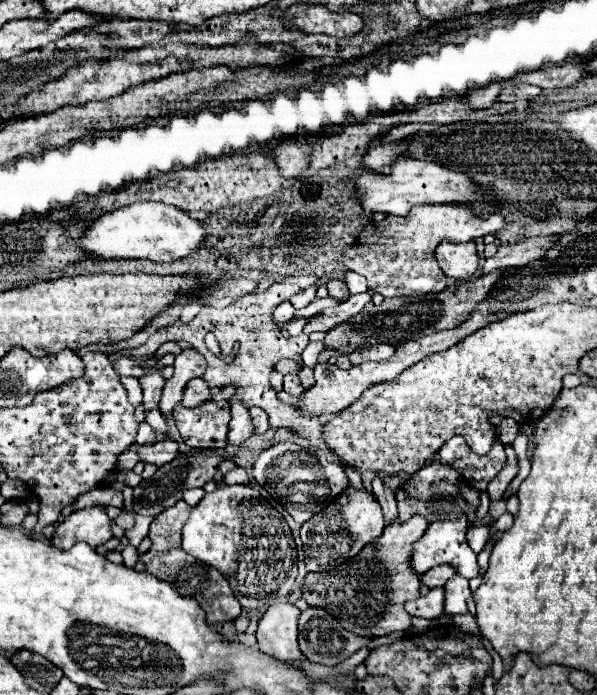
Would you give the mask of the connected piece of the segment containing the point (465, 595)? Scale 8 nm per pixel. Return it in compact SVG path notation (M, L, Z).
M456 574L454 578L448 580L448 584L444 584L444 592L446 592L446 602L444 602L444 612L446 614L466 614L466 600L470 598L470 588L468 588L468 580L462 578L460 574Z

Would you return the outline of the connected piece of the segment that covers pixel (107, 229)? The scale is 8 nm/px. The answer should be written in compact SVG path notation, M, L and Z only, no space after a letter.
M136 202L124 208L118 208L114 212L106 212L100 216L84 234L82 238L82 248L90 250L96 258L104 260L118 260L118 258L148 258L154 262L174 262L180 258L186 258L188 254L196 252L200 244L206 240L208 226L196 218L190 218L188 212L164 204L164 202Z

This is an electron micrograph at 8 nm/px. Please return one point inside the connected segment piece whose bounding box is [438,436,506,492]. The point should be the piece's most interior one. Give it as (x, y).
(477, 470)

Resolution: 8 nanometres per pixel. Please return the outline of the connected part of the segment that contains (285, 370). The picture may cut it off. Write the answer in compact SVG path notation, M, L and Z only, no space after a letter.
M284 358L284 360L276 362L276 366L274 366L274 370L280 374L298 374L300 368L302 368L302 362L296 362L290 358Z

